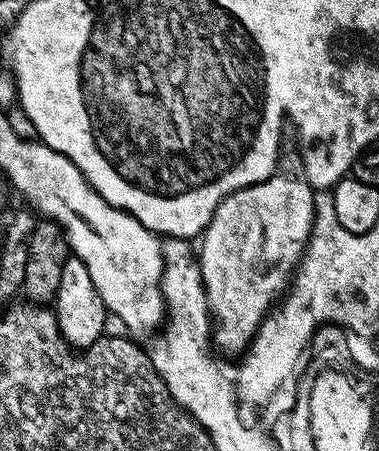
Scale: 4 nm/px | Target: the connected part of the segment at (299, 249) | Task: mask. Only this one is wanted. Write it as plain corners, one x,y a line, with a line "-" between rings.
275,173
256,185
248,185
224,197
224,201
220,201
215,209
210,223
200,236
202,256
199,254
196,262
202,270
206,310
213,320
212,343
223,356
234,357
234,354
237,356
245,352
253,343
258,326
289,288
312,233
315,194
315,188
305,178

